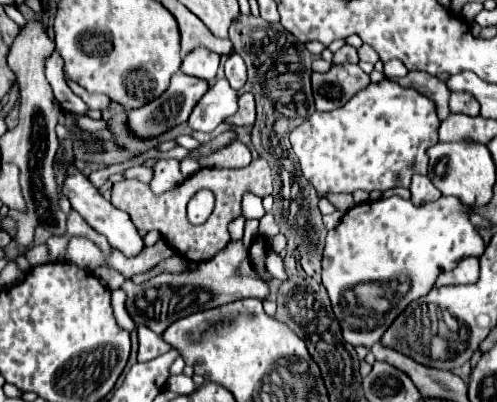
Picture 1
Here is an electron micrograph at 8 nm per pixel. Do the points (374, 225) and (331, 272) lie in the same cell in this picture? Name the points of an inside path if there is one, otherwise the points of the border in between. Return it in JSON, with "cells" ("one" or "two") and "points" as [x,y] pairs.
{"cells":"one","points":[[357,262],[344,258]]}

